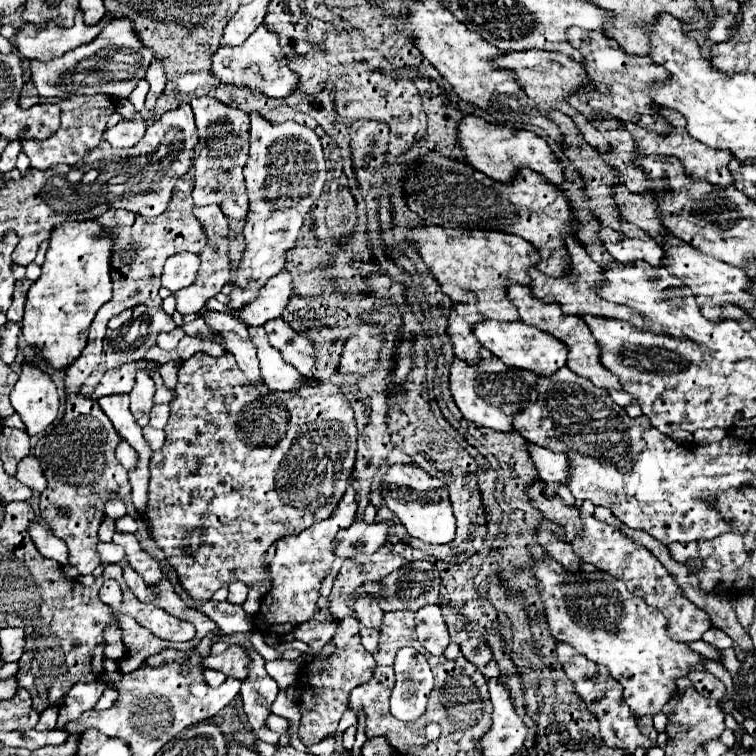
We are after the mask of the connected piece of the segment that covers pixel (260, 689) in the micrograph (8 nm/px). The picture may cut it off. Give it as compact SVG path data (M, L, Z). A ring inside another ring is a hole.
M249 648L251 656L251 666L249 666L249 676L243 680L241 686L241 700L243 700L243 710L249 718L251 730L255 736L267 744L277 744L279 736L265 726L267 716L271 714L271 704L279 692L277 682L267 674L265 670L265 660L259 652Z

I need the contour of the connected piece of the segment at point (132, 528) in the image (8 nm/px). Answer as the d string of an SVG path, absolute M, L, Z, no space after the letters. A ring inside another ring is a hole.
M125 514L125 516L115 520L115 528L117 528L117 532L137 532L139 524L137 524L137 520L133 516Z

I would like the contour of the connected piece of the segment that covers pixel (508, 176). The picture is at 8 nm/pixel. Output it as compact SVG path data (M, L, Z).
M465 116L459 124L459 142L465 150L467 162L475 170L483 172L485 176L489 176L493 180L501 180L501 182L509 184L509 180L513 180L513 176L517 176L517 172L521 168L529 168L529 170L543 174L549 182L553 182L557 186L561 186L565 182L561 160L555 156L555 152L549 148L549 144L533 132L517 130L511 126L489 124L477 116Z

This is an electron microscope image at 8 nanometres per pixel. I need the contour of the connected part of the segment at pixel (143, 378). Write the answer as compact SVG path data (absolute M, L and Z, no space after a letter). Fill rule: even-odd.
M139 370L137 378L135 378L135 386L129 396L131 396L131 414L141 428L145 428L149 422L153 394L155 394L155 384L153 384L151 376L145 370Z

